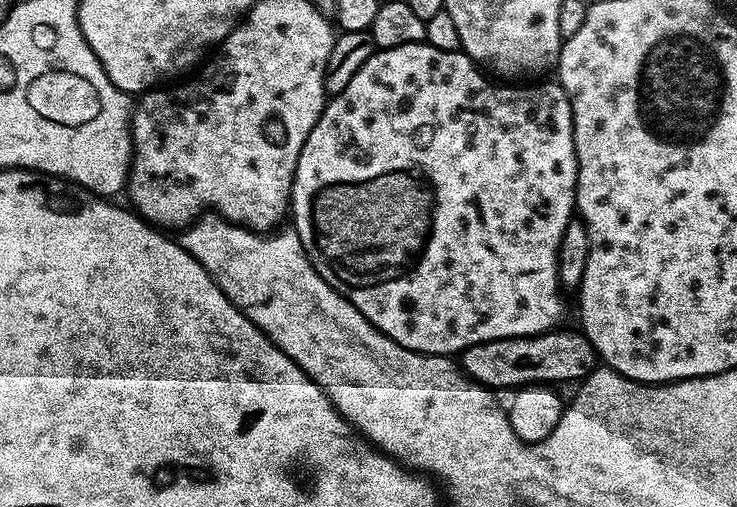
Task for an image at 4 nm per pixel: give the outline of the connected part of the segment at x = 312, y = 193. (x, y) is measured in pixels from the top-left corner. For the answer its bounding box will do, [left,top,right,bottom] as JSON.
[290,42,576,356]

